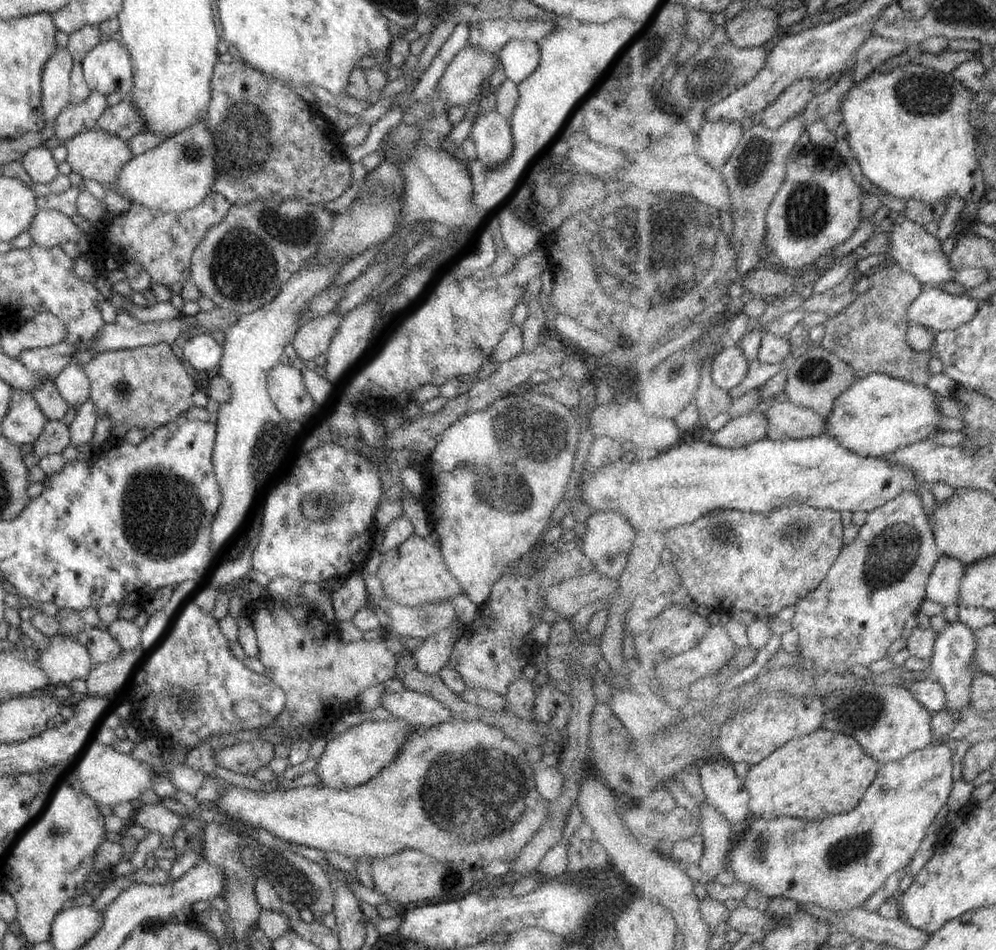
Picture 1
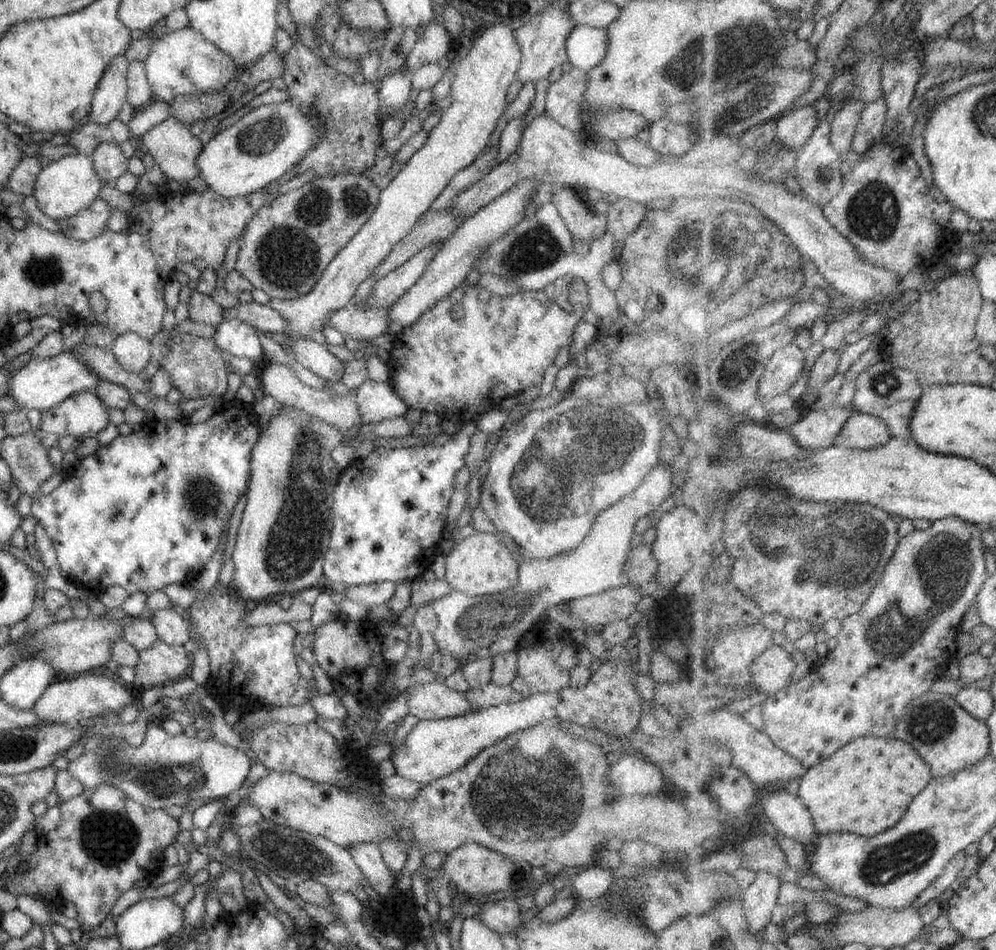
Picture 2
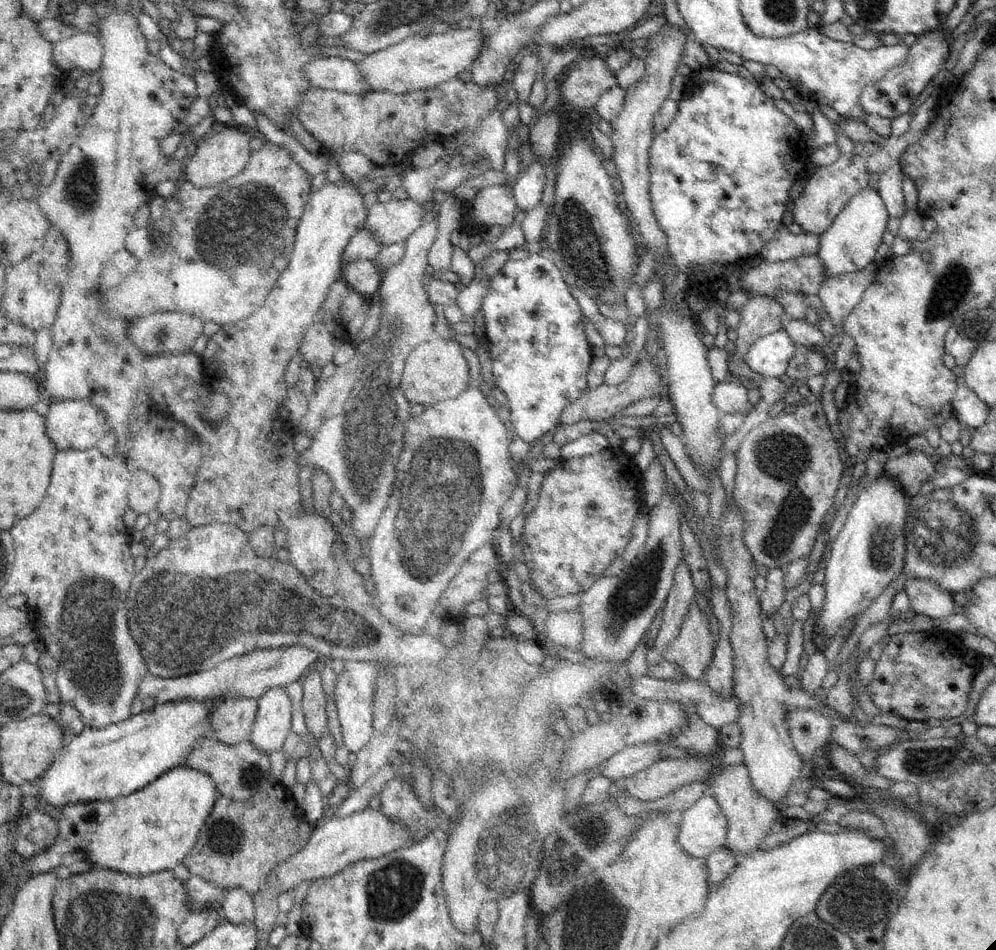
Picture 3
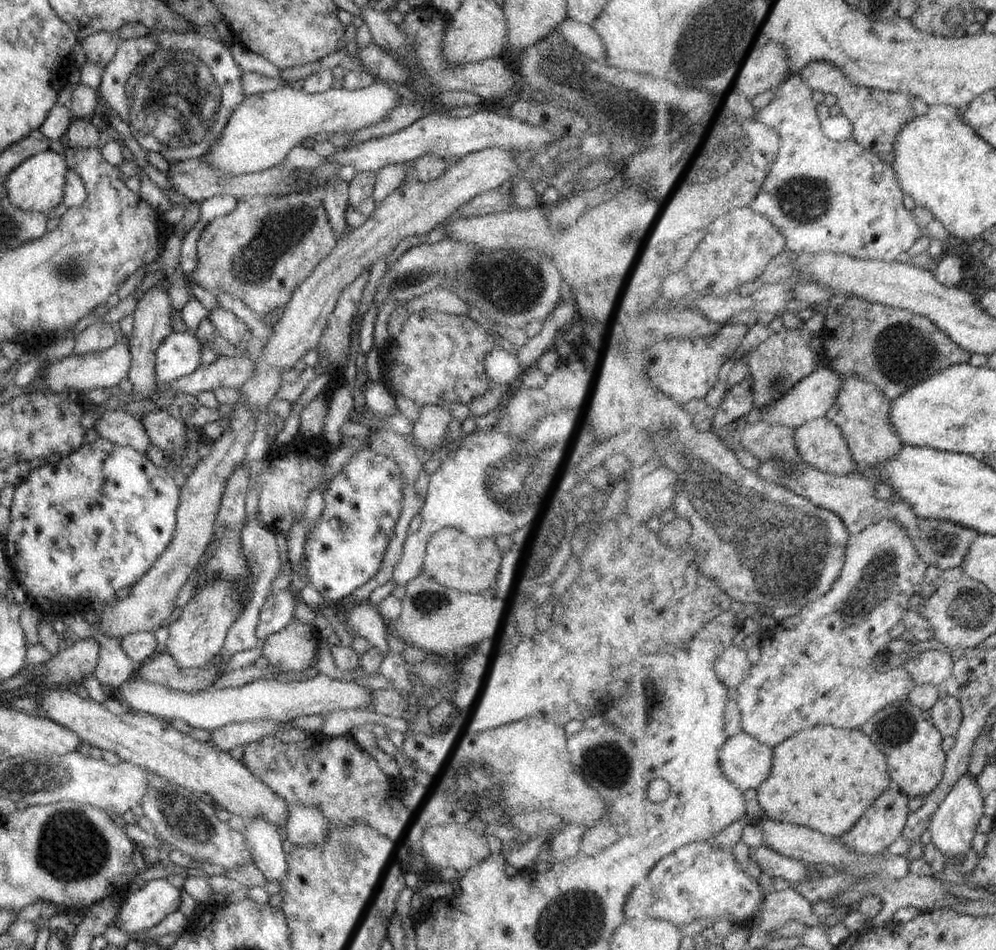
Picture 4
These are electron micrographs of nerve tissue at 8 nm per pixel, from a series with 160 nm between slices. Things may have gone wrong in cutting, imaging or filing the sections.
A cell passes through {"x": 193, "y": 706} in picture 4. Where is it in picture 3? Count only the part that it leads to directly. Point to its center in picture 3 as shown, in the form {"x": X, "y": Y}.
{"x": 395, "y": 219}

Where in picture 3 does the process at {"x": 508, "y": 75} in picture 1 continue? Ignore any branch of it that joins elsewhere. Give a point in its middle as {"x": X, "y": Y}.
{"x": 702, "y": 826}

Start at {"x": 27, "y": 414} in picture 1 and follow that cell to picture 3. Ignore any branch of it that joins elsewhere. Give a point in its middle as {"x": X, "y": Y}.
{"x": 828, "y": 190}

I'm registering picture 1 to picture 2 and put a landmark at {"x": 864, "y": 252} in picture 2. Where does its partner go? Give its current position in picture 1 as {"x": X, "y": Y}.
{"x": 802, "y": 241}

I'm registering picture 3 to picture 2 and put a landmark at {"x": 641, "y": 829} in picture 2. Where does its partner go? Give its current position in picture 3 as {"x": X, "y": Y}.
{"x": 138, "y": 281}

